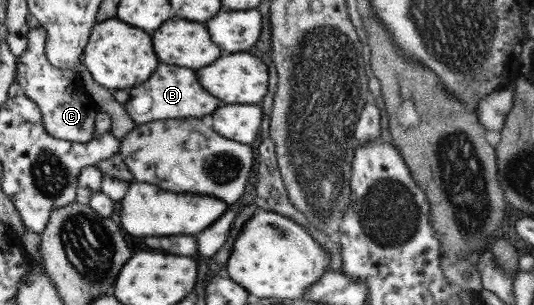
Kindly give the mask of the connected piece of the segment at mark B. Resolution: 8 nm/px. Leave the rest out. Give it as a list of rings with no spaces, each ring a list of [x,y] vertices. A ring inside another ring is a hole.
[[[161,63],[155,73],[149,77],[149,83],[141,83],[141,87],[129,89],[129,101],[124,104],[127,114],[136,125],[159,121],[159,119],[185,119],[185,117],[203,117],[217,107],[223,105],[217,97],[209,95],[197,81],[197,75],[193,69],[187,67],[175,67]],[[143,99],[149,99],[151,103],[143,103]]]

